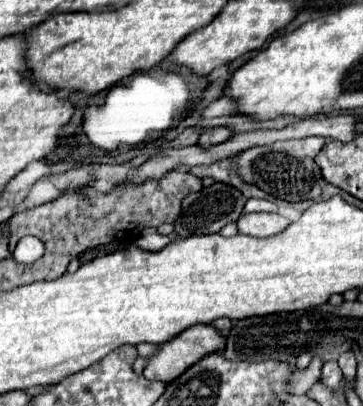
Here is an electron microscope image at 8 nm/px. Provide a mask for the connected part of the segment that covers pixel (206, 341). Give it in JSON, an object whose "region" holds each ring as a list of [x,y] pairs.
{"region":[[[193,325],[175,339],[157,345],[157,351],[149,357],[143,375],[147,379],[169,383],[207,353],[221,351],[223,345],[225,337],[221,337],[211,325]]]}

